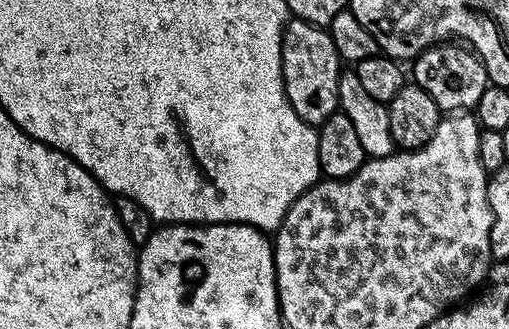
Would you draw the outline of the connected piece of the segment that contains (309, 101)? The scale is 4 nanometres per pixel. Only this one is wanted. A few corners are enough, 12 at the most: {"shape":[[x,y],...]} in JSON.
{"shape":[[287,19],[282,77],[292,110],[321,126],[339,111],[329,31]]}

